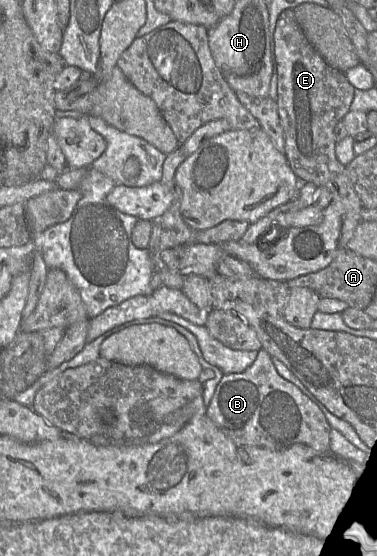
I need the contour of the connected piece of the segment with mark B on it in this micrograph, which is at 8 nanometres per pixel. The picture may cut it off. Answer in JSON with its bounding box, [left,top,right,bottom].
[206,349,332,451]

